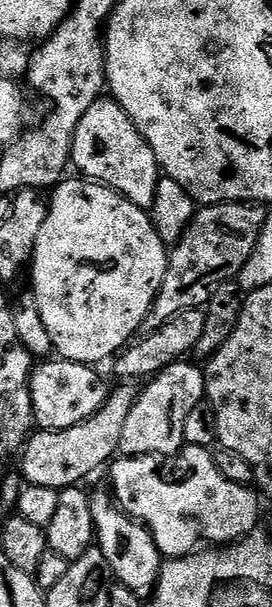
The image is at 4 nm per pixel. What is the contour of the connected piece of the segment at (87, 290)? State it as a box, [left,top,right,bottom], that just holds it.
[29,178,169,366]

